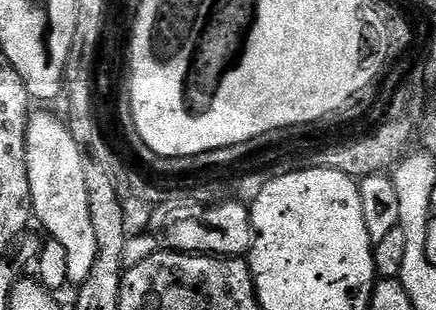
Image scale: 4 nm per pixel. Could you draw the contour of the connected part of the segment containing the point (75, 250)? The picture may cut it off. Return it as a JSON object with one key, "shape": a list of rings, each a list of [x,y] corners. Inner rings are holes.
{"shape":[[[35,110],[30,116],[30,120],[26,122],[26,160],[28,161],[28,181],[30,182],[30,206],[32,215],[35,220],[42,222],[42,227],[47,232],[49,238],[60,241],[60,245],[65,249],[68,260],[68,284],[80,285],[84,281],[88,281],[88,273],[92,273],[92,264],[96,261],[96,229],[92,229],[92,213],[88,205],[88,185],[84,182],[84,159],[82,158],[82,150],[76,145],[76,141],[72,137],[69,126],[65,122],[62,123],[50,111]]]}

